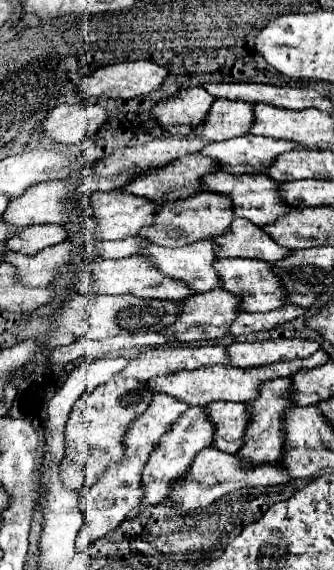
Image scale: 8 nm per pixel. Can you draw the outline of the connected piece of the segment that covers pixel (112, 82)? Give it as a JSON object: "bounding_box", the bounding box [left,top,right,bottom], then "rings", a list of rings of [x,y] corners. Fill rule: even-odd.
{"bounding_box":[80,61,170,99],"rings":[[[124,61],[100,67],[80,83],[82,97],[132,99],[162,87],[170,71],[152,61]]]}

